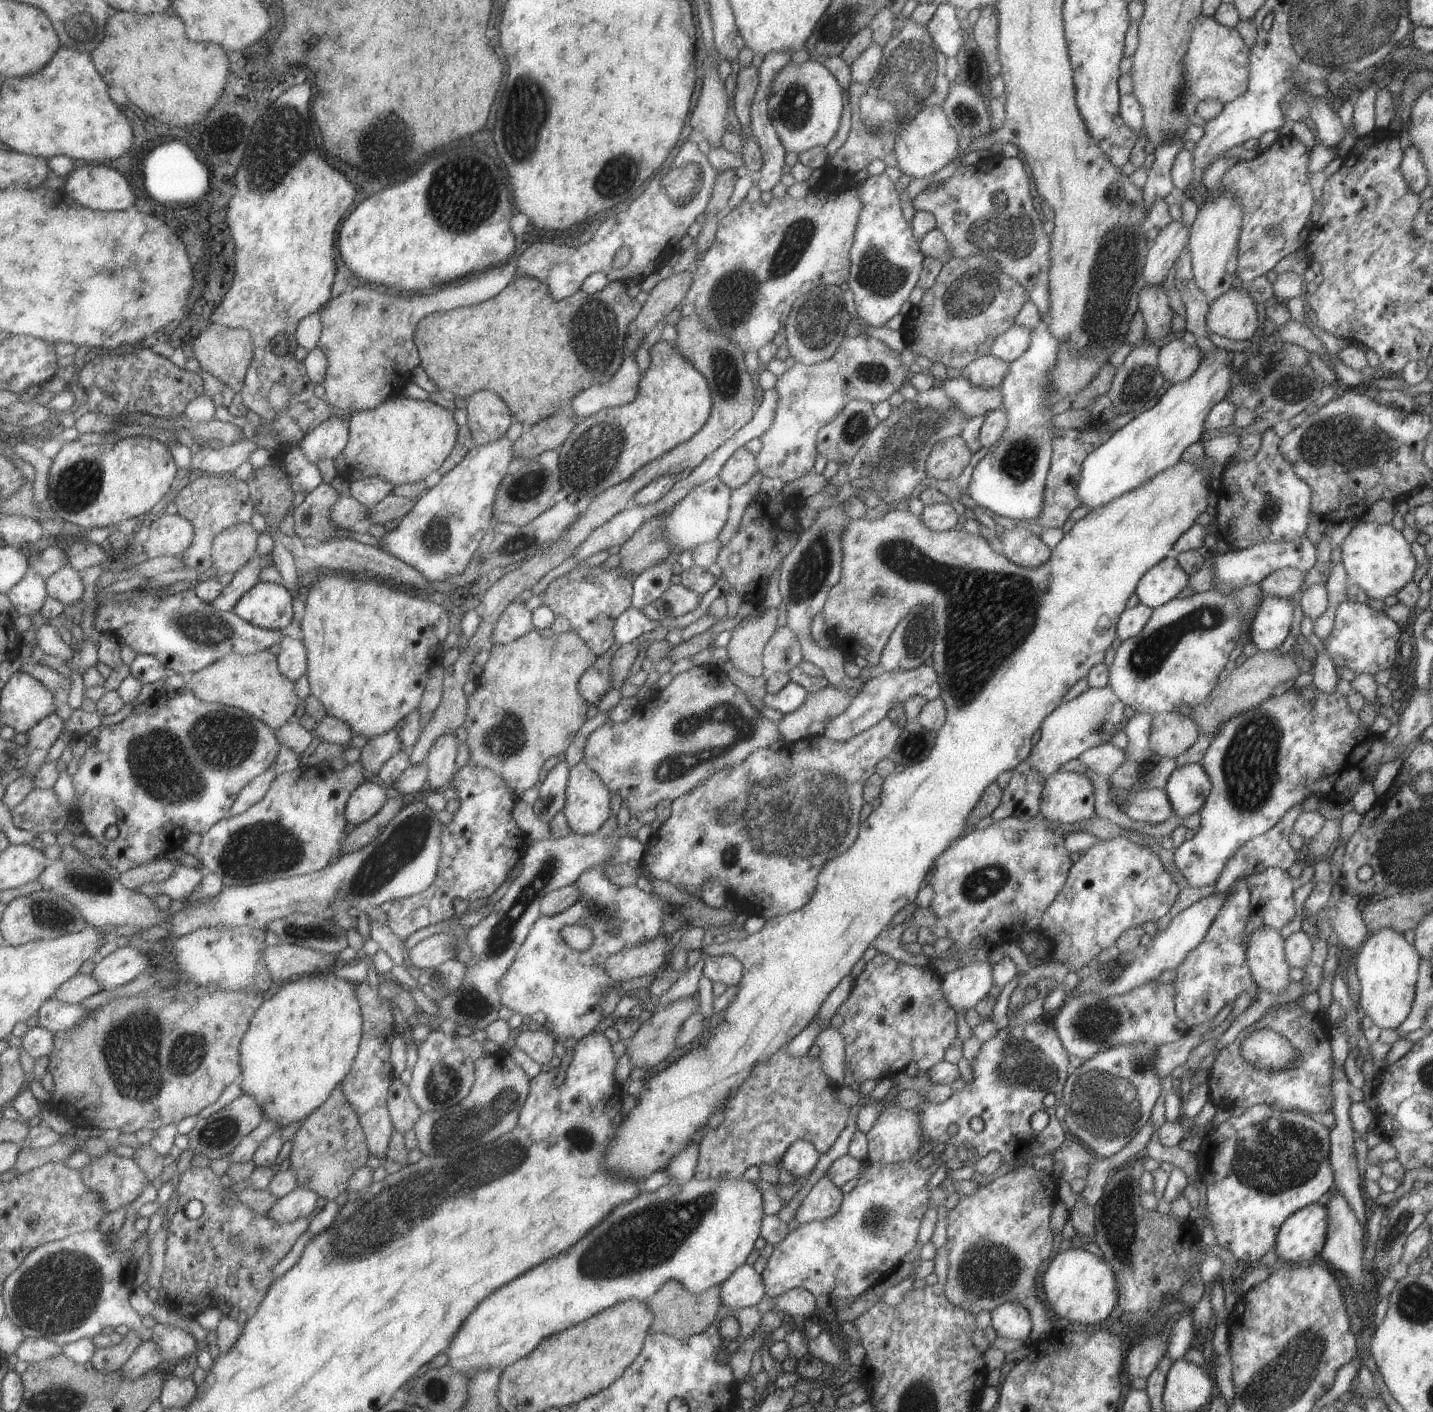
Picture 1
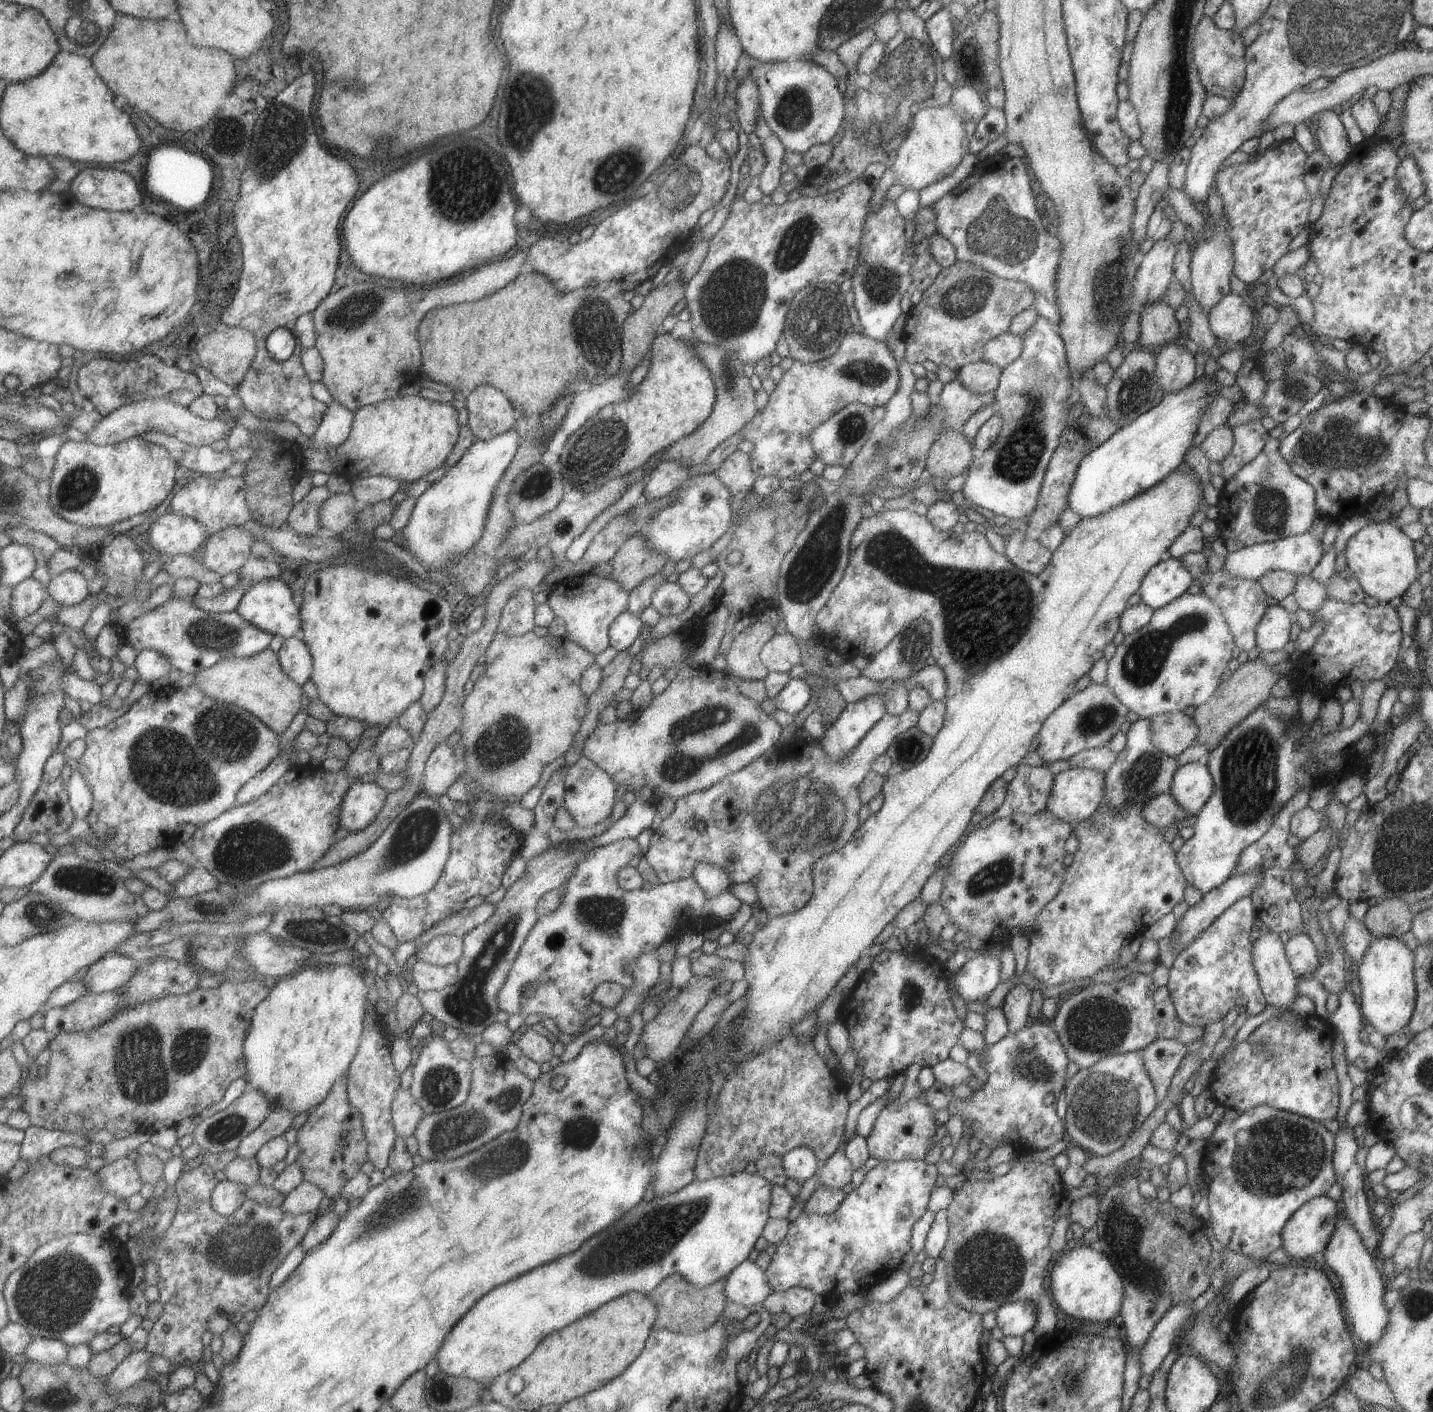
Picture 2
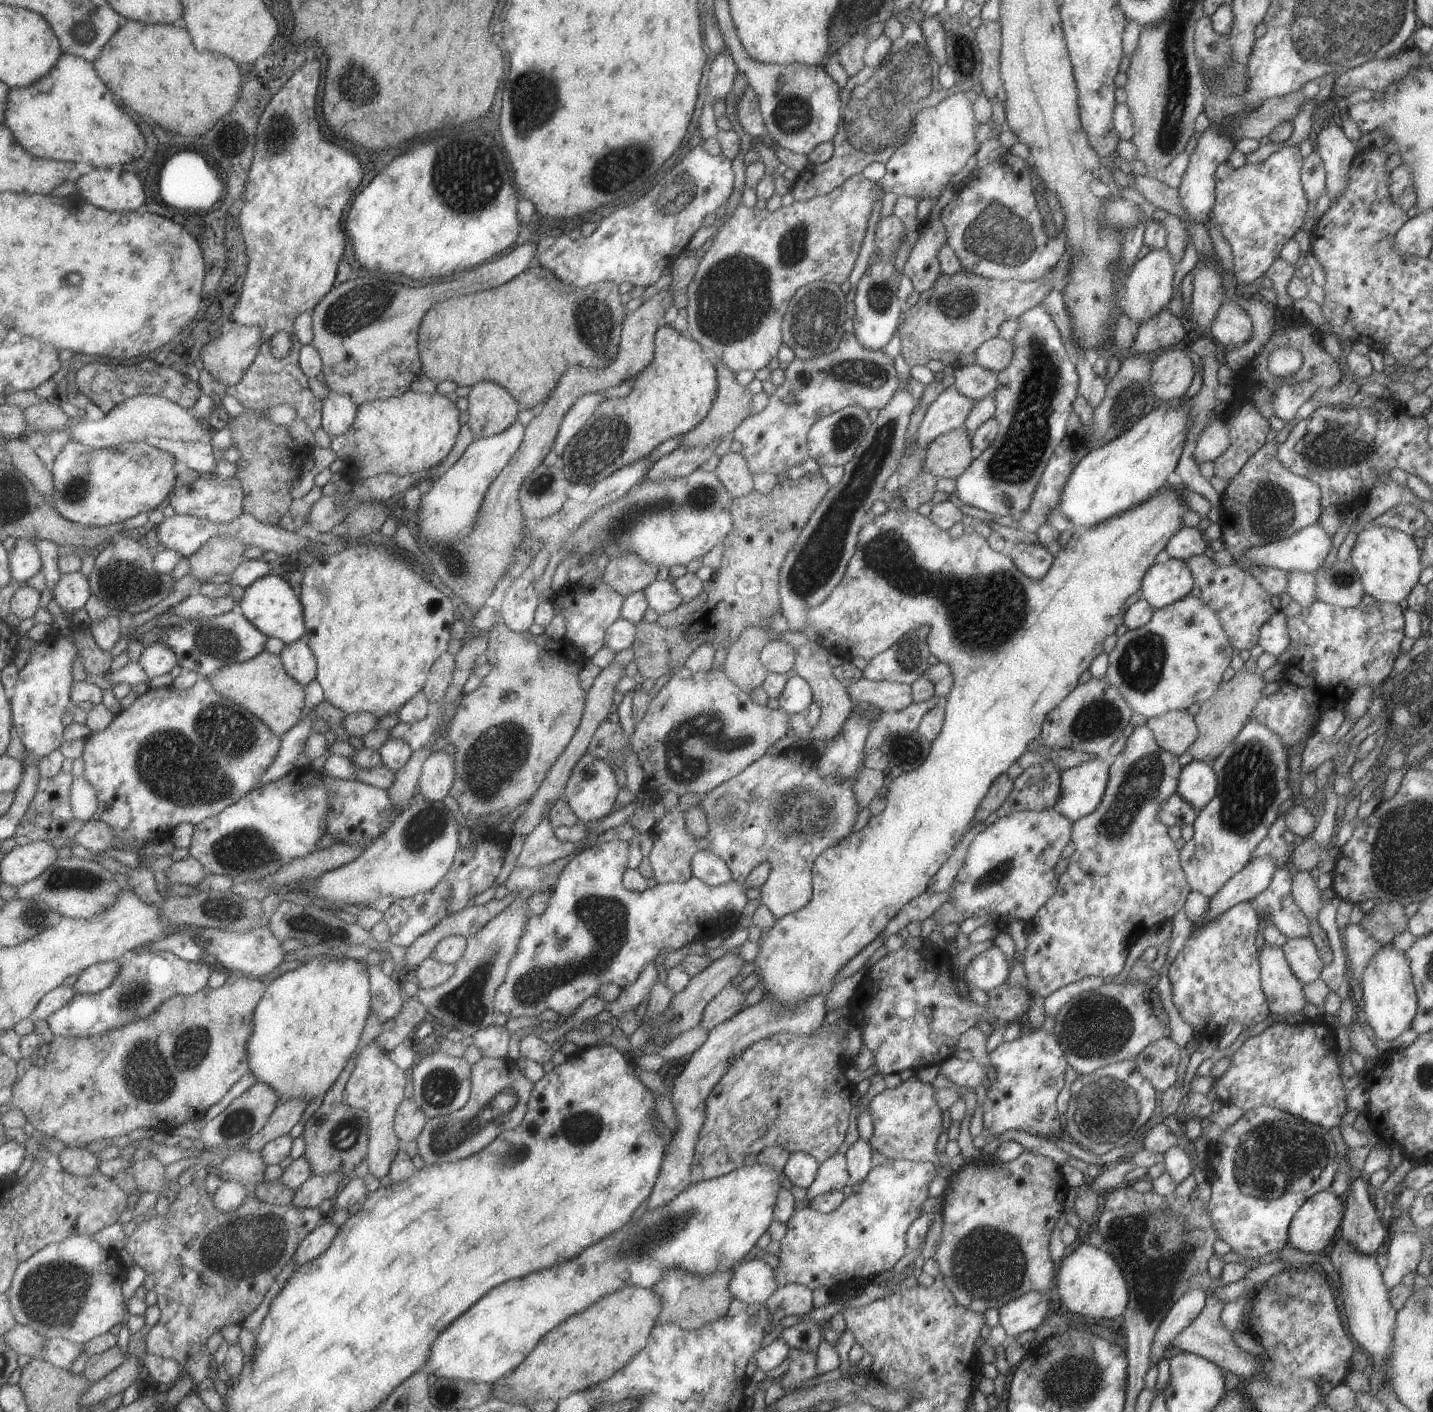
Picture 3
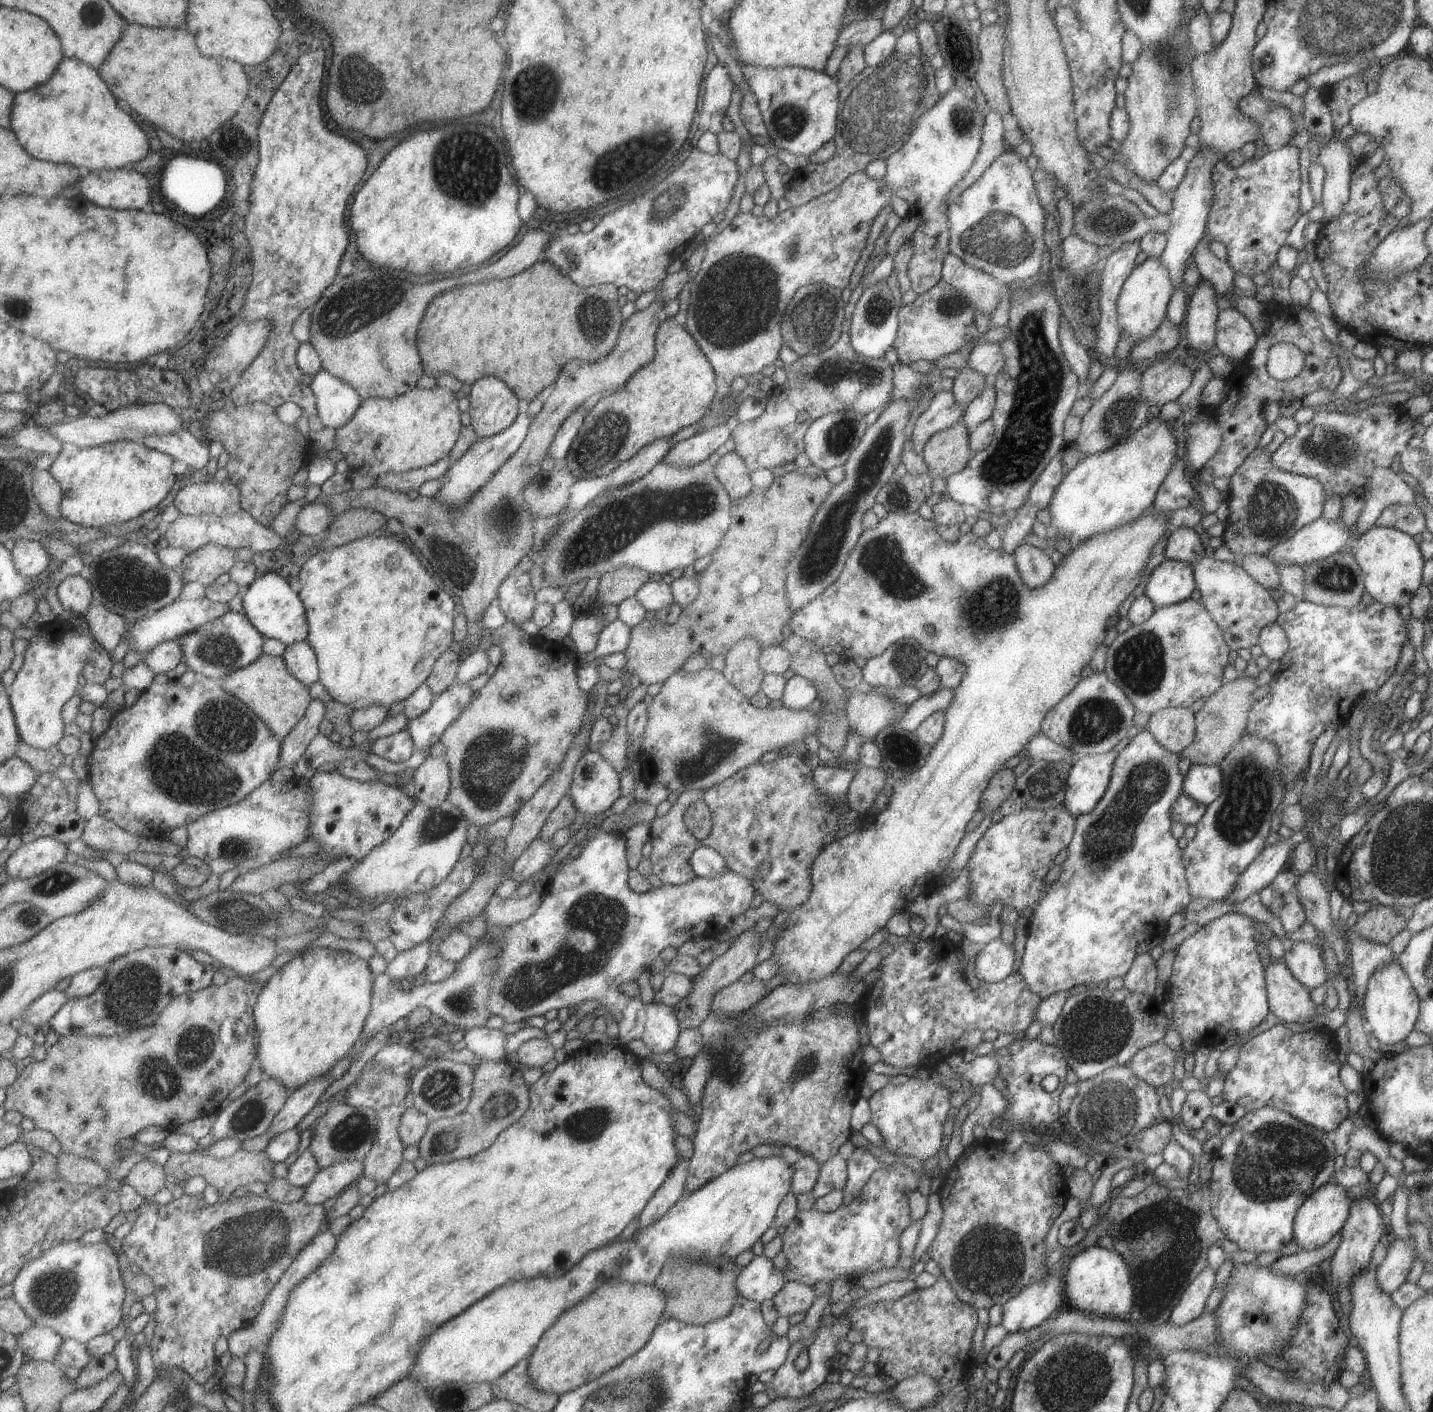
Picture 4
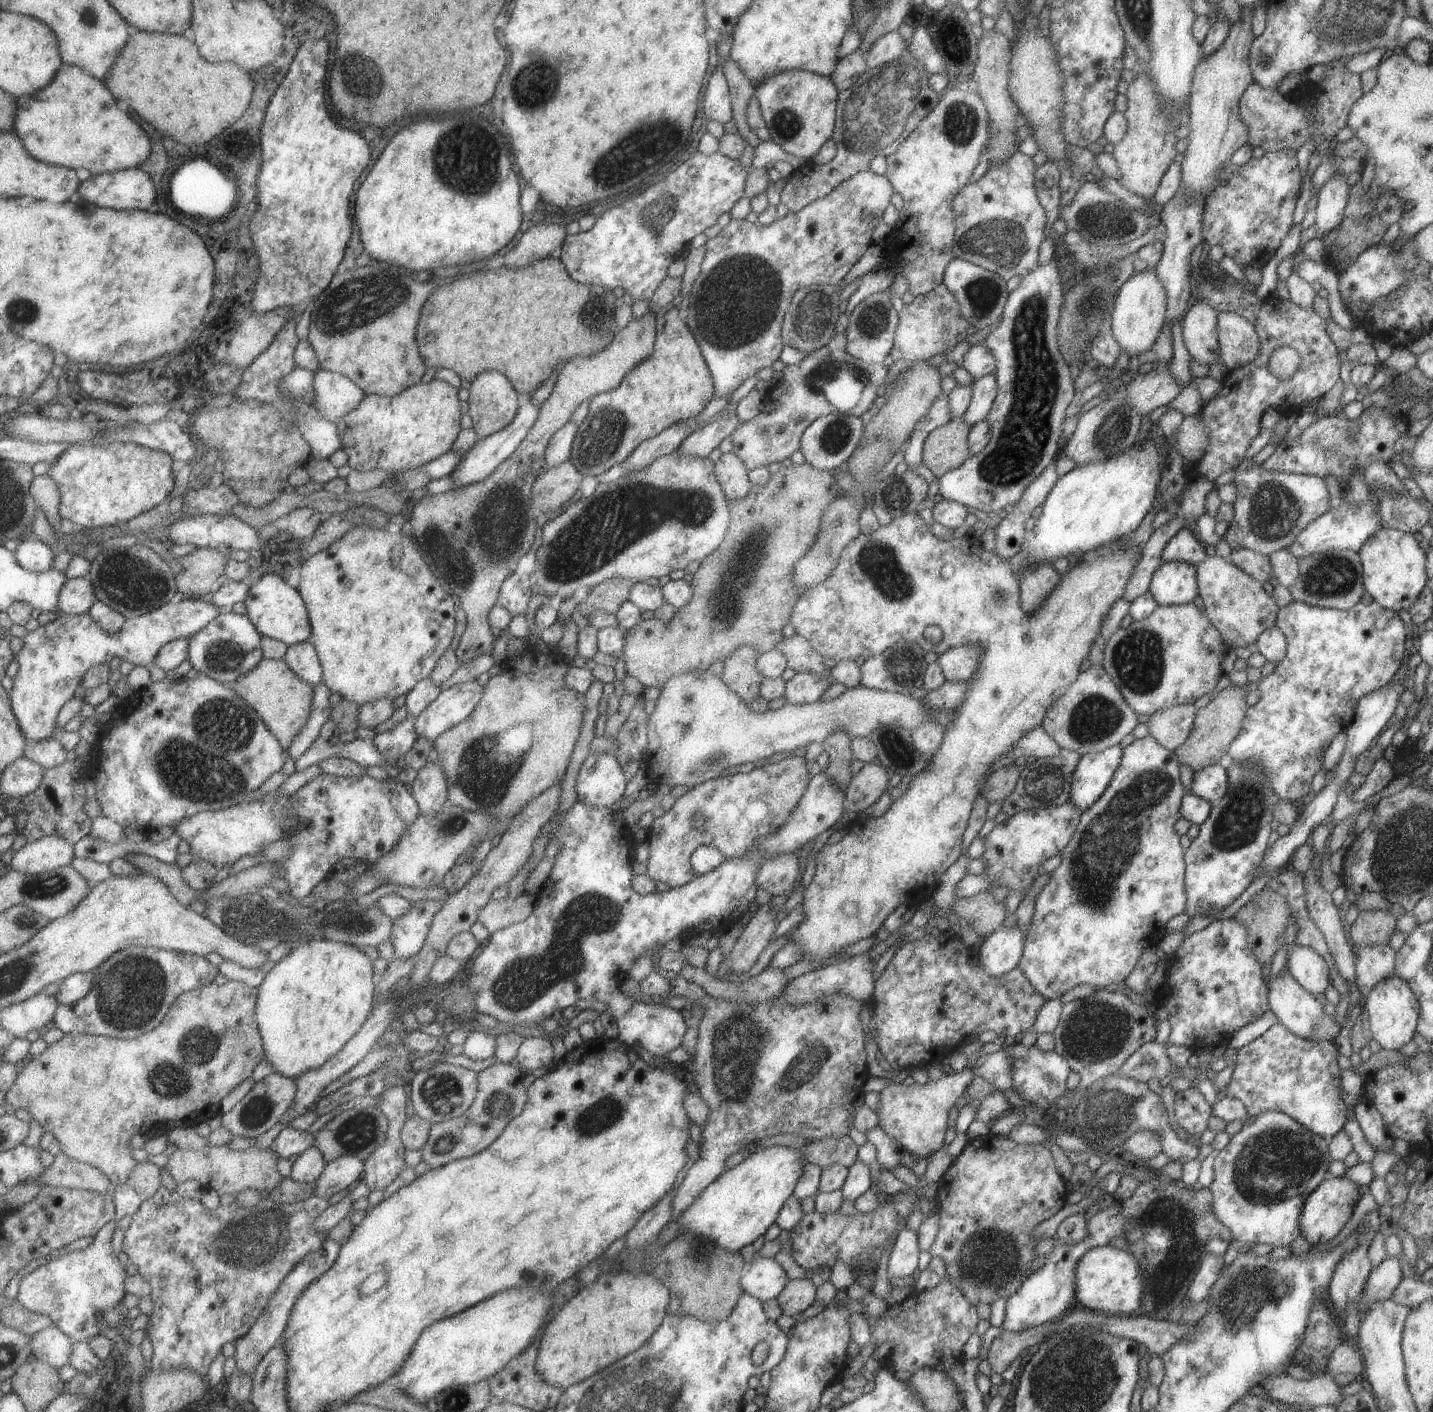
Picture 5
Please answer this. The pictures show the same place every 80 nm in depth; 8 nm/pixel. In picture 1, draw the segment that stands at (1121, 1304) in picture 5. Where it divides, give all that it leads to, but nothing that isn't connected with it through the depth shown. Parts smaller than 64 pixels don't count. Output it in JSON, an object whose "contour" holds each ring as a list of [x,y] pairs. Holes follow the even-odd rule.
{"contour":[[[1071,1249],[1057,1253],[1048,1262],[1043,1272],[1041,1284],[1045,1300],[1054,1315],[1069,1322],[1094,1324],[1117,1312],[1118,1292],[1113,1273],[1105,1261],[1084,1249]]]}

